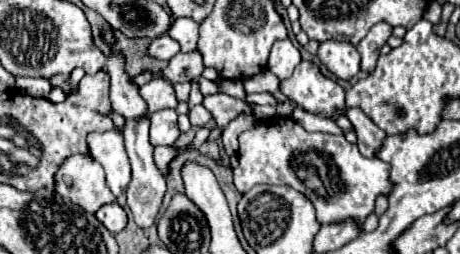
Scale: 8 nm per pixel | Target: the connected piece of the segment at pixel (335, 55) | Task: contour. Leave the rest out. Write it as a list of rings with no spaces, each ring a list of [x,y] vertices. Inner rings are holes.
[[[325,41],[319,45],[319,59],[321,63],[337,77],[343,81],[353,79],[361,69],[359,69],[359,53],[351,43],[343,41]]]

